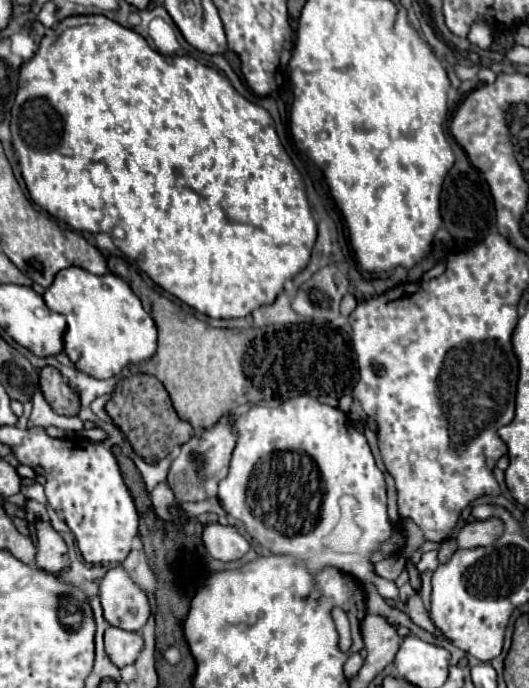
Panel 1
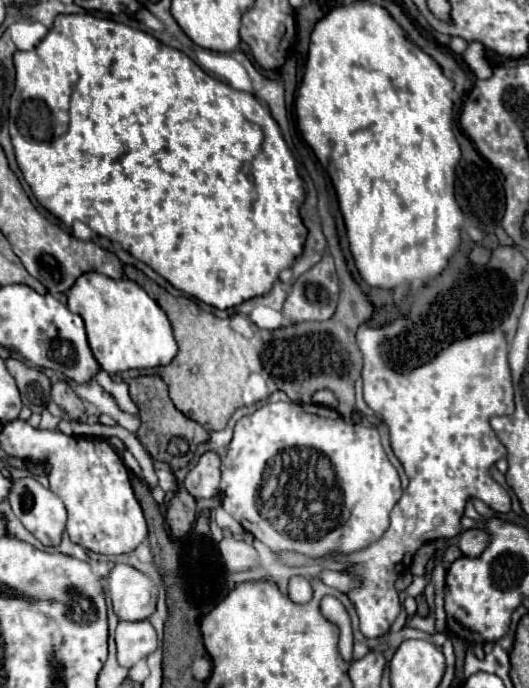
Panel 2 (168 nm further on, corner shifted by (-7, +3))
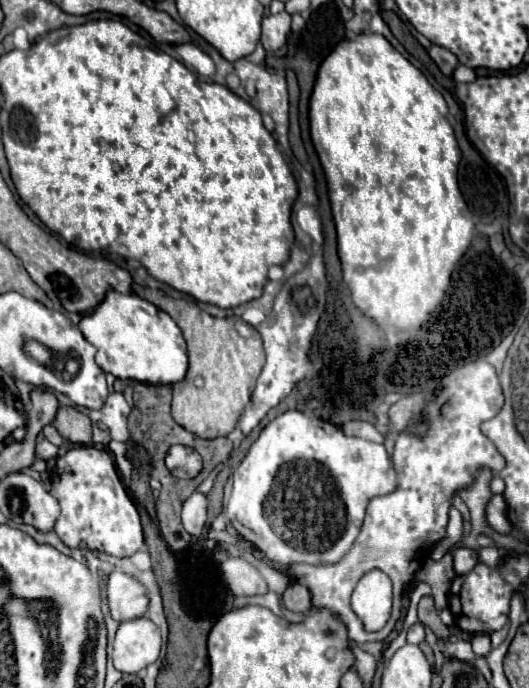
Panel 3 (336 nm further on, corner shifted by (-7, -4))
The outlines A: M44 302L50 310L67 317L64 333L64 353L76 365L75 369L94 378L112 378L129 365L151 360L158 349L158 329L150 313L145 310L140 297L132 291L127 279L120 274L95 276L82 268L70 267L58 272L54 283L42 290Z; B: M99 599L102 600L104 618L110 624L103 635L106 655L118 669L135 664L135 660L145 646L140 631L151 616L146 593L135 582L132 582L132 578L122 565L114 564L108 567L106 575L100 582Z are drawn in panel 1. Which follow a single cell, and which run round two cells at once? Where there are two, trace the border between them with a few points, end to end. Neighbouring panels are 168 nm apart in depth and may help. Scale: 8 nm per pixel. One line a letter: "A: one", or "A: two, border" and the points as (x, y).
A: one
B: two, border (110, 625), (125, 629), (139, 632)

